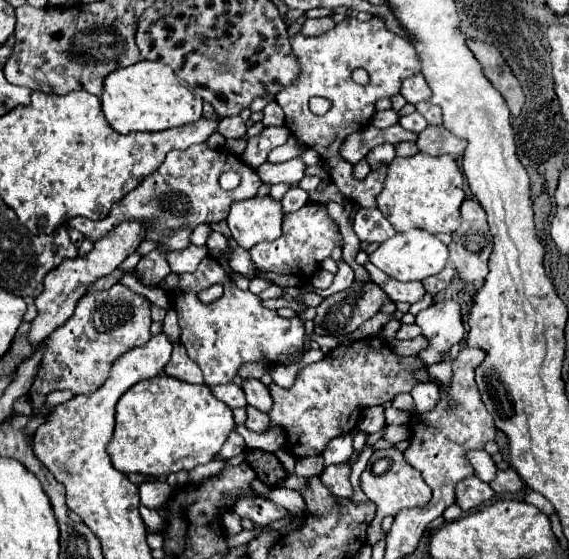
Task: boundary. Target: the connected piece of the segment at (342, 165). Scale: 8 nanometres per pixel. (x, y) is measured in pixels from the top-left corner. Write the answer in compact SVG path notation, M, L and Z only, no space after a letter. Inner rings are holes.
M377 17L363 23L357 19L345 19L343 23L335 25L329 33L319 37L297 35L291 39L291 47L293 55L299 61L299 77L295 83L283 87L275 95L275 101L285 111L287 127L303 145L315 149L321 155L321 159L329 161L329 165L333 167L331 181L347 199L359 203L361 207L377 207L375 199L383 187L387 165L379 171L371 171L363 181L357 181L351 175L353 165L337 157L337 147L341 147L341 141L349 133L355 133L357 129L363 129L365 123L369 123L369 119L375 115L373 103L379 97L391 97L399 93L401 81L421 71L421 61L417 57L415 47L403 37L389 33L385 23ZM355 69L365 69L369 73L367 85L353 83L351 73ZM313 95L327 97L333 103L329 113L325 113L323 117L313 115L309 111L309 99Z

